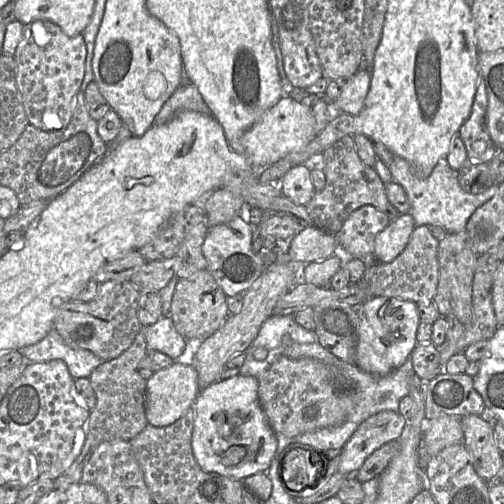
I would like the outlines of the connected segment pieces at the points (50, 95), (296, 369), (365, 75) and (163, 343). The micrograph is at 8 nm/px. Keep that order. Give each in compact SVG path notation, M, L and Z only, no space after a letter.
M45 20L24 25L22 39L13 57L17 65L17 88L30 124L49 131L67 126L85 75L86 53L82 34L68 36L58 25Z
M278 358L258 379L258 397L275 432L292 438L342 424L357 403L357 385L334 365L312 358Z
M359 70L354 76L346 80L342 93L333 101L336 109L341 113L358 114L368 95L371 78L370 70Z
M170 316L161 317L156 323L145 327L145 339L149 352L159 351L174 361L181 361L186 341L176 330Z

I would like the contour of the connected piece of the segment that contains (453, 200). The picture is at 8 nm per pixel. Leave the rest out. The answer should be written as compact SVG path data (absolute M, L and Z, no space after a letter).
M394 155L389 170L393 182L400 184L408 196L410 209L407 213L413 217L415 227L437 224L442 226L447 233L465 232L466 224L471 215L490 200L498 190L498 185L493 184L479 194L466 192L459 184L457 171L450 167L445 157L439 159L431 174L425 179L418 178L412 165L398 155Z

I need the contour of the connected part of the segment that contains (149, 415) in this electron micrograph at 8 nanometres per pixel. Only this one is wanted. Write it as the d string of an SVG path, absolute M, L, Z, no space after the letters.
M174 362L170 367L155 372L146 386L146 418L154 427L165 427L180 419L192 408L200 388L198 374L190 363Z

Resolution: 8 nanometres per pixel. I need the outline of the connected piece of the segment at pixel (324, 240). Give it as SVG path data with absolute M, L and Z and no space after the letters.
M307 226L290 239L287 255L296 262L323 261L334 254L336 246L334 234L316 226Z

